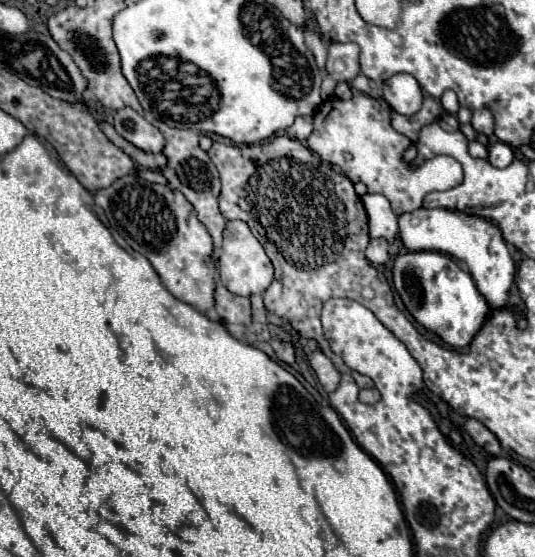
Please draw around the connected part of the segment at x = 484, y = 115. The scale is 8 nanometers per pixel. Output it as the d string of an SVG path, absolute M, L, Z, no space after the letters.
M477 109L477 111L473 111L471 125L475 127L475 131L485 133L487 137L491 137L493 135L493 111L491 109Z

